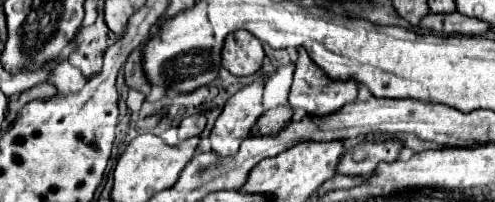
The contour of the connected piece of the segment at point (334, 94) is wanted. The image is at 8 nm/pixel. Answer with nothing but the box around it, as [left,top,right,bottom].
[289,49,357,117]

